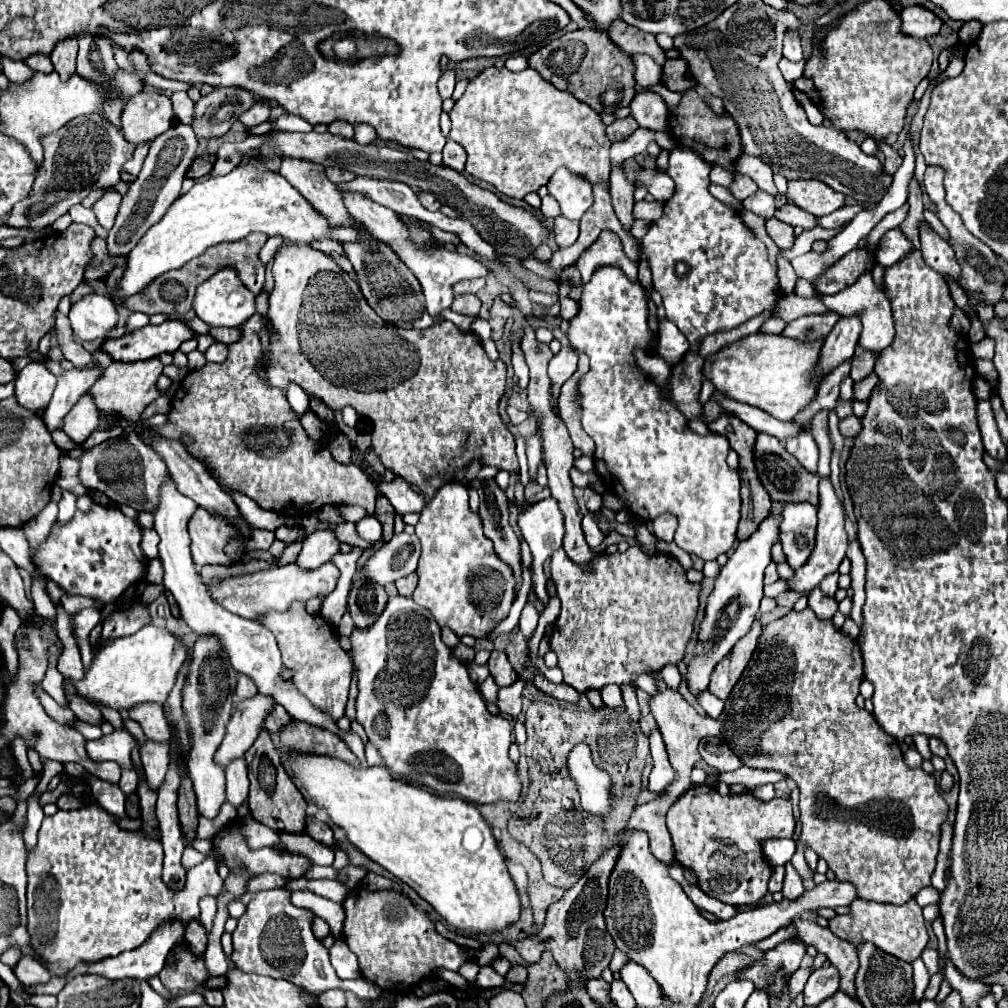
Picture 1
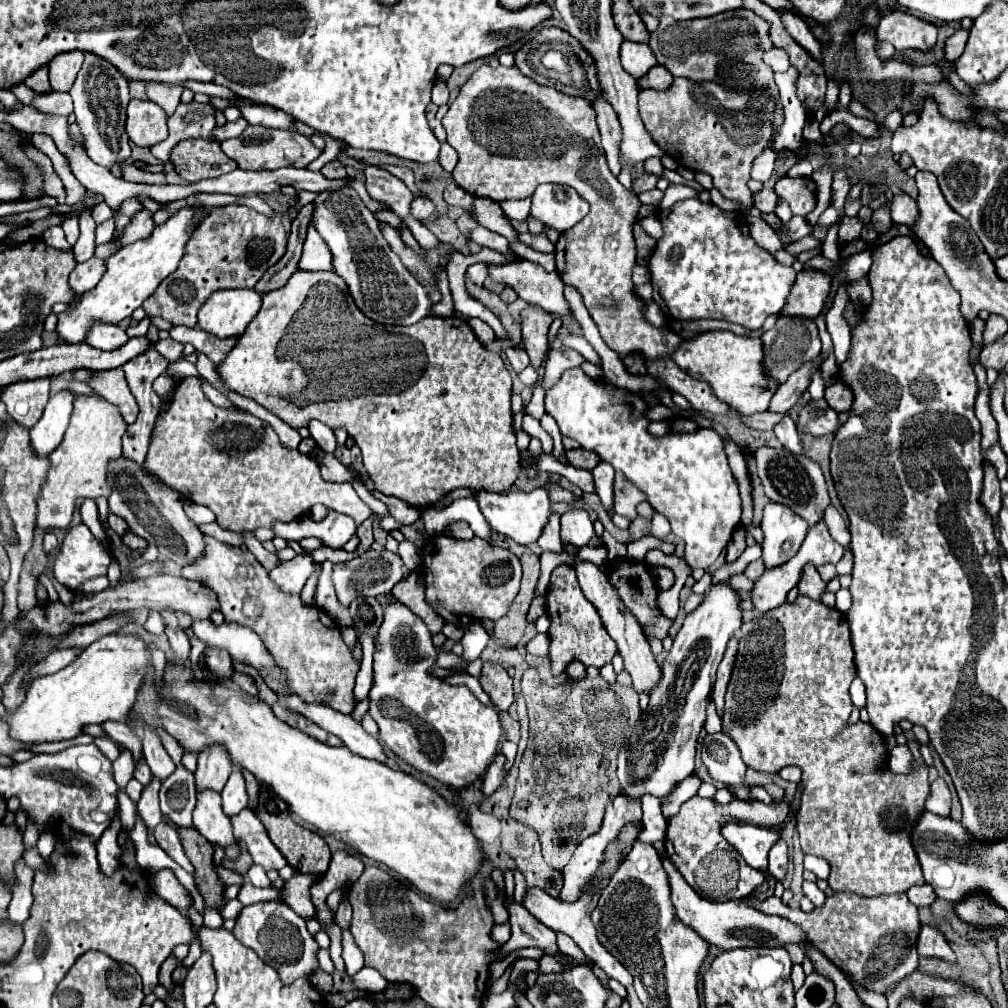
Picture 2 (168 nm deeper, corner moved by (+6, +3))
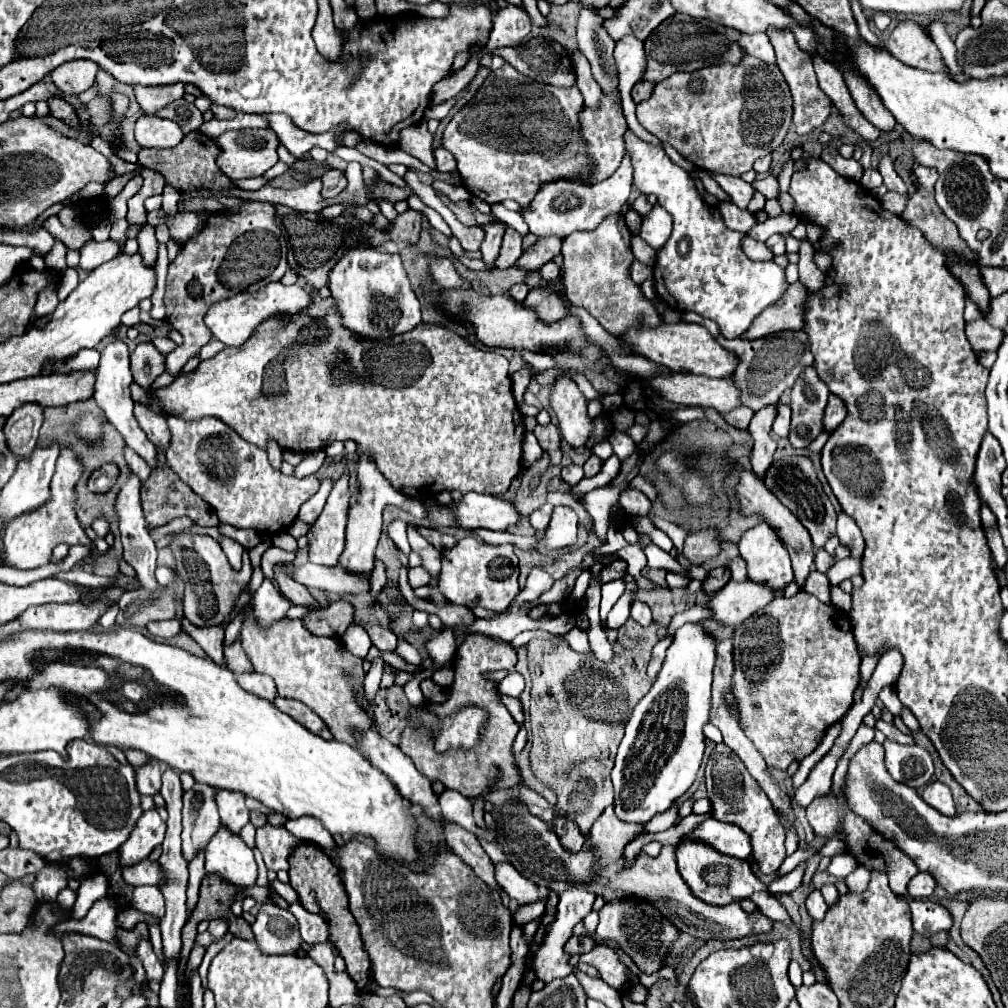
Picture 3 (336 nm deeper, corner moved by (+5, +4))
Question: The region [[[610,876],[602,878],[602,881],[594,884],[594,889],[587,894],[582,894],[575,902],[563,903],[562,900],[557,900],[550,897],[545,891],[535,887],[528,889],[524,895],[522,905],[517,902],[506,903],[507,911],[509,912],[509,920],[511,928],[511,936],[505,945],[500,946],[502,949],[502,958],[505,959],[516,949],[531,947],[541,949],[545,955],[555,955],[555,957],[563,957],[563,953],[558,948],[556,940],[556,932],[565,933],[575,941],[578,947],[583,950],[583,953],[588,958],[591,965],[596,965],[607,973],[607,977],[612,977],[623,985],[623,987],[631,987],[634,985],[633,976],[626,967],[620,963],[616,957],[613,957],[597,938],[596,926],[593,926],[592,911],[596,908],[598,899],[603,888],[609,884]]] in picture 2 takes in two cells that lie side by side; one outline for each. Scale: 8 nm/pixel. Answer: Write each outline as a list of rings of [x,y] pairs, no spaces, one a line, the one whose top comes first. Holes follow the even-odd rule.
[[[610,876],[602,878],[602,881],[594,884],[594,889],[587,894],[582,894],[575,902],[563,903],[562,900],[557,900],[554,897],[550,897],[545,891],[535,887],[534,889],[528,889],[524,895],[522,906],[533,915],[536,919],[541,921],[543,925],[548,929],[553,929],[554,932],[559,931],[565,933],[575,941],[578,947],[583,950],[583,953],[588,958],[591,965],[596,965],[599,969],[602,969],[607,973],[607,977],[612,977],[623,985],[623,987],[631,987],[634,985],[633,976],[626,967],[620,963],[616,957],[613,957],[597,938],[596,926],[593,926],[592,911],[596,908],[598,899],[602,893],[603,888],[609,884]]]
[[[517,902],[506,903],[509,912],[511,936],[502,949],[502,958],[505,959],[516,949],[531,947],[541,949],[545,955],[555,955],[563,957],[563,953],[558,948],[556,932],[546,928],[538,919],[533,917],[525,907]]]

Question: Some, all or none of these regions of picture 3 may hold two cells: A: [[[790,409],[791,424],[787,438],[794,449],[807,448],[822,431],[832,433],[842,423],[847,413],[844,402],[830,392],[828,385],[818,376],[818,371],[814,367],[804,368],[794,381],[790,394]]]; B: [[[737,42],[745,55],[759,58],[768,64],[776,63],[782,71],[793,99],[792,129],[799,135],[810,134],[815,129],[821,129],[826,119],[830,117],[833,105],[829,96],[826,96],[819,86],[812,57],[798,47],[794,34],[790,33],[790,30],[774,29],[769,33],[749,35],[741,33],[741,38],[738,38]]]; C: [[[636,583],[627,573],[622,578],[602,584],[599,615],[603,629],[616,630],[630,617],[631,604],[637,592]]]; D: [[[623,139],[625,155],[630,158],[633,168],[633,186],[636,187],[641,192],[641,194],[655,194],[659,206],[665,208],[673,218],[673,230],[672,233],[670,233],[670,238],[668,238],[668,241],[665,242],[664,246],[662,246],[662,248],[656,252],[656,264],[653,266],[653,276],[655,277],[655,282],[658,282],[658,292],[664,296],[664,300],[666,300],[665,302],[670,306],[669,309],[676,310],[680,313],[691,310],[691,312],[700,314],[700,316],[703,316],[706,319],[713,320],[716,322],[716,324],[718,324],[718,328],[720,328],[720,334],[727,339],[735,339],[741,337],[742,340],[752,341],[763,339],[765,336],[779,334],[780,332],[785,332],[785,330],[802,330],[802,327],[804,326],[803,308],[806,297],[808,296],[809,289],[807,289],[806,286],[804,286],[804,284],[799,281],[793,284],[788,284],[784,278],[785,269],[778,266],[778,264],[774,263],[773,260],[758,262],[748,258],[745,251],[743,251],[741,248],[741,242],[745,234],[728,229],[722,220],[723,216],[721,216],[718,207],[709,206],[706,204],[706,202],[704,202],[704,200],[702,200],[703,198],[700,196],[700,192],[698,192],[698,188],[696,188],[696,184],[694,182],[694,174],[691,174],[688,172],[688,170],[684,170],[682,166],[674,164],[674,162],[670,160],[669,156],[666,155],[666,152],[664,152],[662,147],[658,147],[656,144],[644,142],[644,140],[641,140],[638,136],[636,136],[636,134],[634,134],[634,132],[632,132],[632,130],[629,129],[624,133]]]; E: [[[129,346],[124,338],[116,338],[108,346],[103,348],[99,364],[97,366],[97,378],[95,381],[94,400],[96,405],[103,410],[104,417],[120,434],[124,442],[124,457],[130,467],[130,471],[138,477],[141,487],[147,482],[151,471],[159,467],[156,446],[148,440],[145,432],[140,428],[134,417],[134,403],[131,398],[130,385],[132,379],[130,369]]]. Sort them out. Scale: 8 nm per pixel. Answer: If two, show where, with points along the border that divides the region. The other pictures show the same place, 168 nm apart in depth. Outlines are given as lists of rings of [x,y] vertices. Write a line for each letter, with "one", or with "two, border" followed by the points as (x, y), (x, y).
A: two, border (830, 392), (822, 416), (823, 430)
B: two, border (767, 33), (773, 48), (776, 62)
C: two, border (624, 576), (625, 587), (623, 592), (611, 607), (607, 616), (601, 621)
D: two, border (789, 284), (779, 298), (766, 307), (752, 321), (741, 337)
E: two, border (126, 445), (139, 457), (151, 470)

